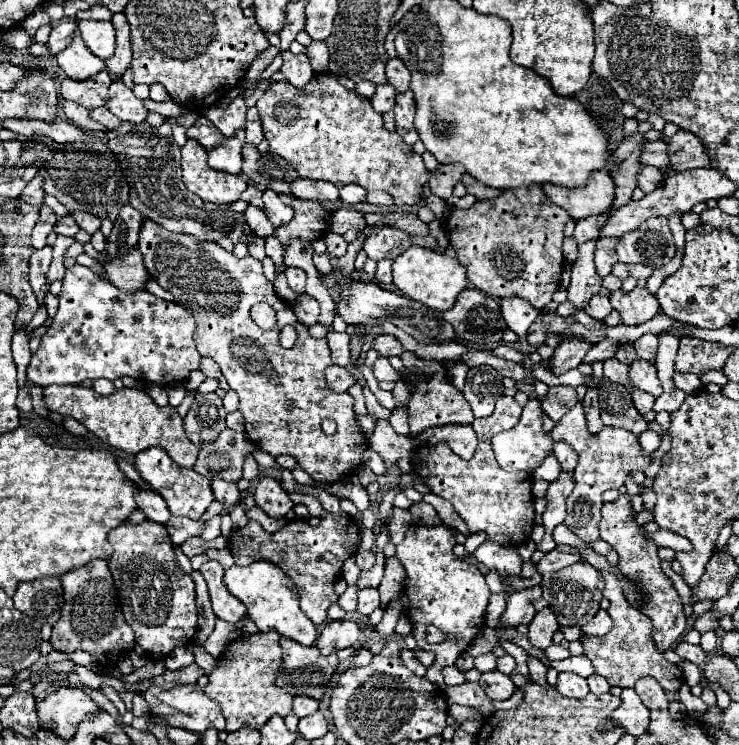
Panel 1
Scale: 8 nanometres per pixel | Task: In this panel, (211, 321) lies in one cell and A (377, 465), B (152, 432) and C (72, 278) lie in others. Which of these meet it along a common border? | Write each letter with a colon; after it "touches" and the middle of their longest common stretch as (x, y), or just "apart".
A: touches (362, 455)
B: apart
C: touches (195, 327)

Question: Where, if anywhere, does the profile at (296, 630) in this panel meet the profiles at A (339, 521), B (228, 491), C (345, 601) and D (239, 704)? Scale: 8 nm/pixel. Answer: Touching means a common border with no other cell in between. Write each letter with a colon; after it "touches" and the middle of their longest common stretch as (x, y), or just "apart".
A: touches (289, 582)
B: apart
C: apart
D: touches (272, 630)

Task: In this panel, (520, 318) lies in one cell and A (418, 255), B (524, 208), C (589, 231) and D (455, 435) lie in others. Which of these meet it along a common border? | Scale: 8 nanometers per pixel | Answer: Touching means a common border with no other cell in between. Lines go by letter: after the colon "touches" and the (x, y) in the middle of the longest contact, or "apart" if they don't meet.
A: apart
B: touches (522, 299)
C: apart
D: apart

